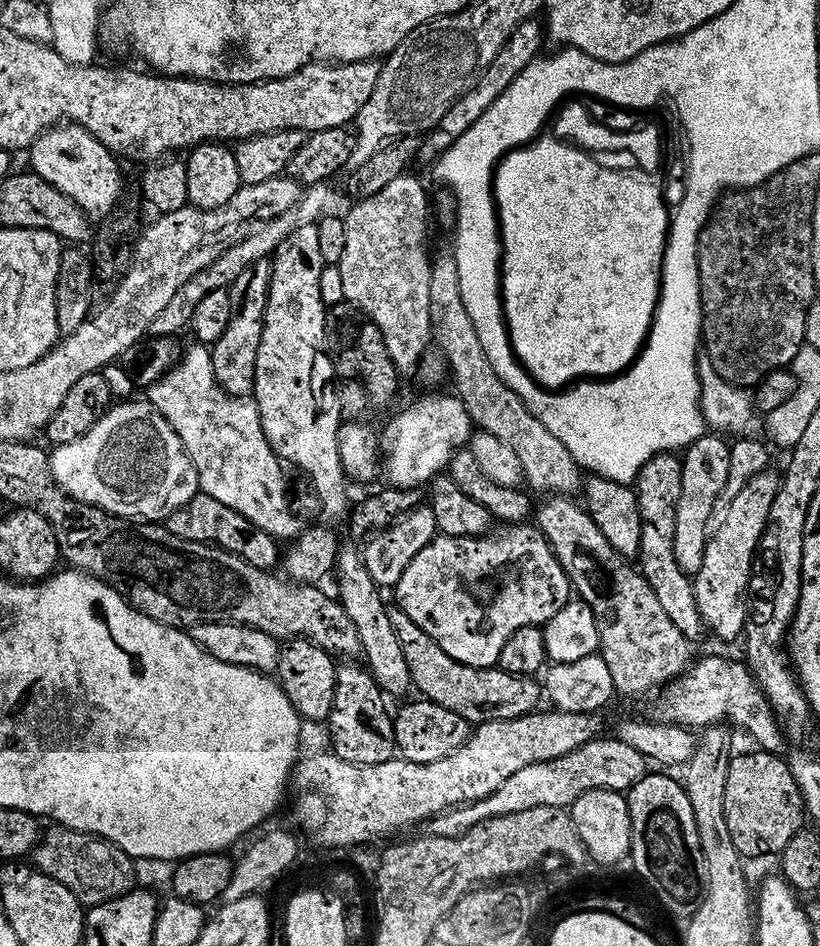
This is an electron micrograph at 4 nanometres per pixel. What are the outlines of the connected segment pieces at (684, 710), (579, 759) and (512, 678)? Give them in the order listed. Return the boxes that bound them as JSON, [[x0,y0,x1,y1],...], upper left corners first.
[[659,656,782,751],[426,738,649,838],[389,609,544,726]]

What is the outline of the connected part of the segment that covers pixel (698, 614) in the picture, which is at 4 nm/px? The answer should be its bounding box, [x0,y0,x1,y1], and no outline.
[640,518,705,638]

